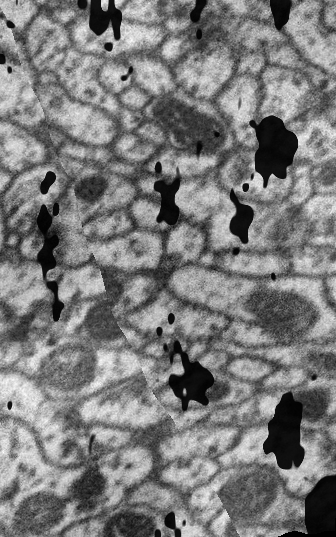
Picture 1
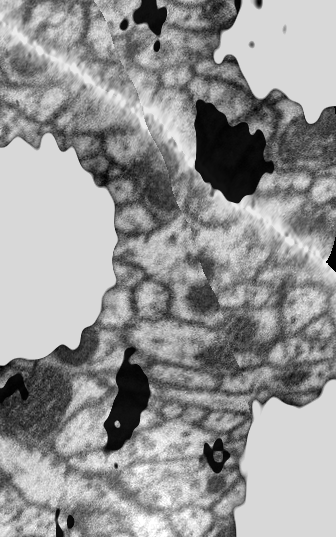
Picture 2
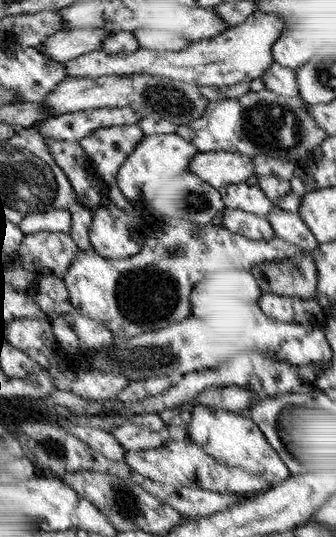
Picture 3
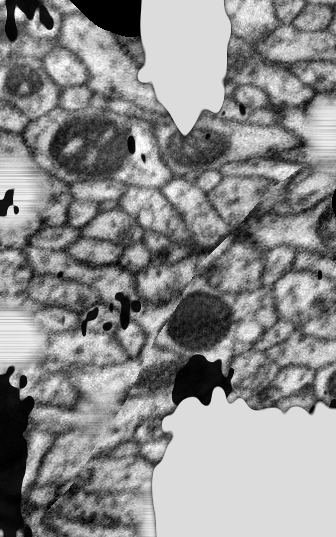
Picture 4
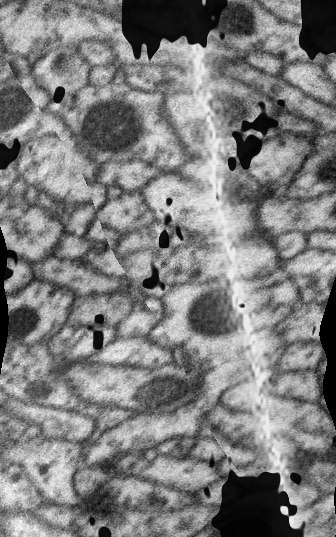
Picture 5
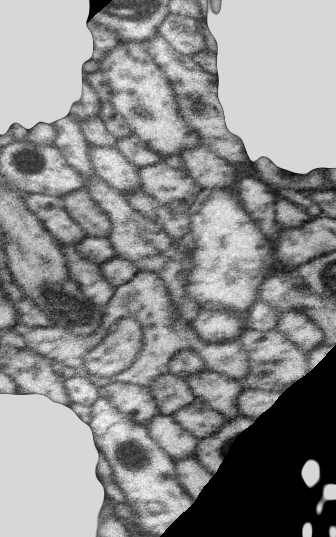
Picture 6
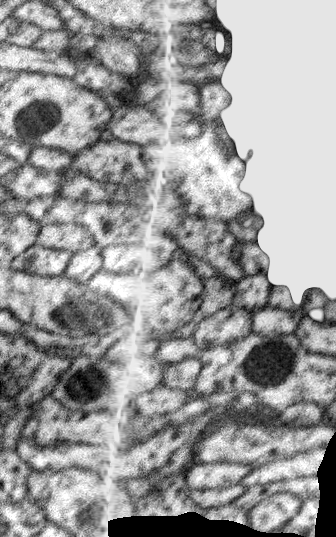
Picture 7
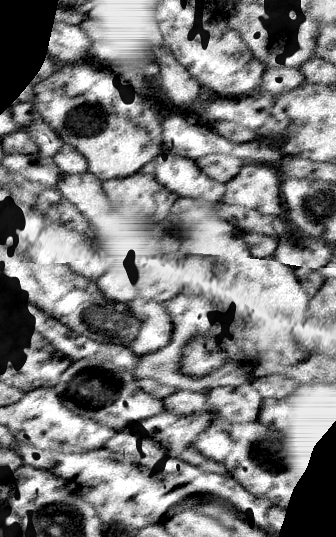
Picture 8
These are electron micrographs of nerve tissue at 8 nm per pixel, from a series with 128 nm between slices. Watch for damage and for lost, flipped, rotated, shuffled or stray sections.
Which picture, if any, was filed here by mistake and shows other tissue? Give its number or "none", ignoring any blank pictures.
none

